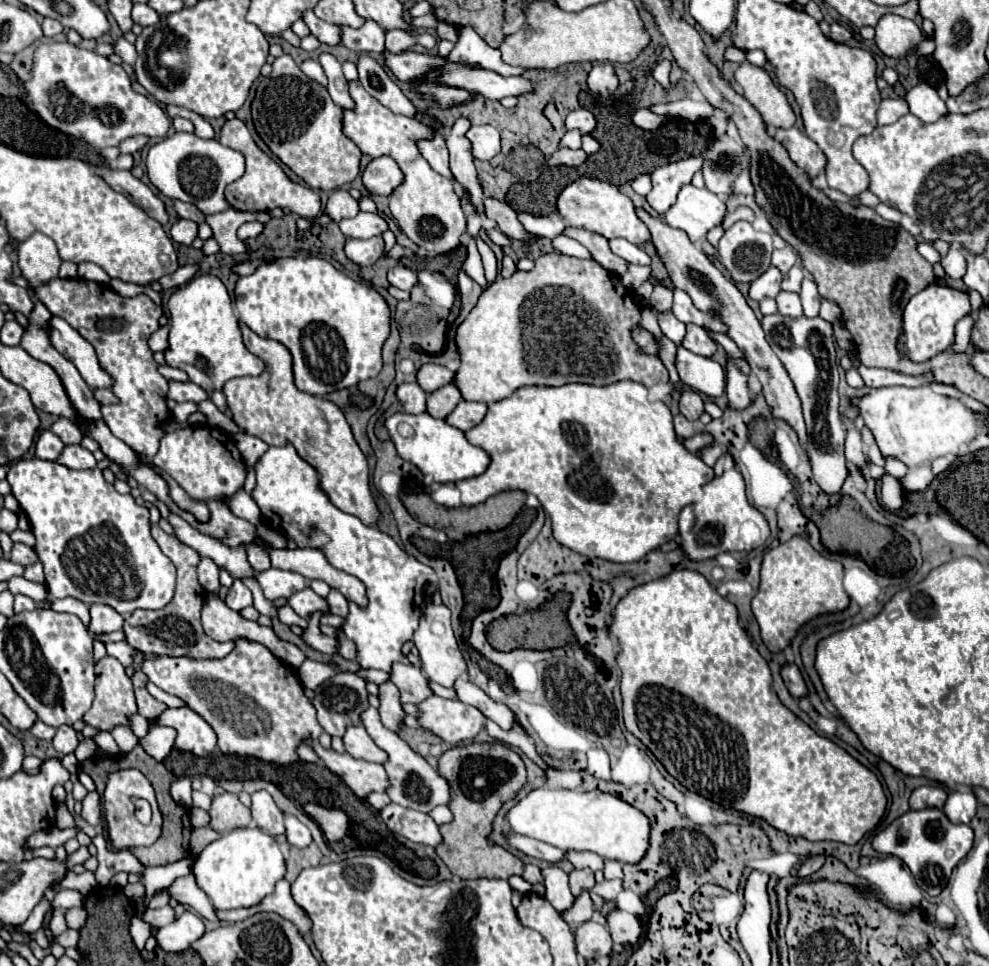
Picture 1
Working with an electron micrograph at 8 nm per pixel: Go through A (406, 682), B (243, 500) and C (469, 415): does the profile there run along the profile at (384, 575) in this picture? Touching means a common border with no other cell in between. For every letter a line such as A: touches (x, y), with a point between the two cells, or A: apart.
A: touches (397, 661)
B: touches (257, 506)
C: apart

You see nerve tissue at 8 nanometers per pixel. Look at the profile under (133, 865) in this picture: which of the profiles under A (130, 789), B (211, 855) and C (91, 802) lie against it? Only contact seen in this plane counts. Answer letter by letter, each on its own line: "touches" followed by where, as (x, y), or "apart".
A: touches (113, 845)
B: apart
C: touches (87, 821)

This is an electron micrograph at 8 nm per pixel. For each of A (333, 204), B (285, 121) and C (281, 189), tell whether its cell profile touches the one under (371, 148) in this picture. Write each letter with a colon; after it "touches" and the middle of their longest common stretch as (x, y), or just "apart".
A: apart
B: touches (346, 135)
C: apart

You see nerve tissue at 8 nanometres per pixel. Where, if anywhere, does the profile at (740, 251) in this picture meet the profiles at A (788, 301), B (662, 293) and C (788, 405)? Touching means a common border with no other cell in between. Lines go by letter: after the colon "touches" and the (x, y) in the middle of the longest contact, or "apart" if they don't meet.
A: apart
B: apart
C: touches (726, 273)

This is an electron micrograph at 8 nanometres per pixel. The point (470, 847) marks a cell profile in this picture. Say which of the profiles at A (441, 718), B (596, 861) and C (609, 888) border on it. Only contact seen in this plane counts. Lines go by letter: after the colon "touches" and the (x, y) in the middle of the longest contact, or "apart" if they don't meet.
A: touches (463, 743)
B: apart
C: apart

